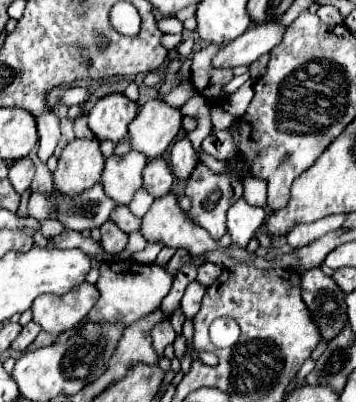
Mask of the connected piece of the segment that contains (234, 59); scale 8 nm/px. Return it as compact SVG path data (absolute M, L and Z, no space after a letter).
M279 21L269 23L257 23L249 27L239 39L233 39L233 43L227 43L213 59L215 67L237 67L237 65L249 65L255 59L259 59L263 53L269 53L277 43L281 43L285 35L285 25Z

